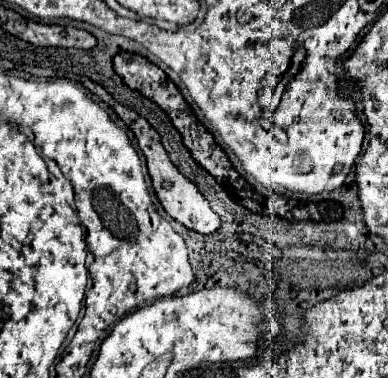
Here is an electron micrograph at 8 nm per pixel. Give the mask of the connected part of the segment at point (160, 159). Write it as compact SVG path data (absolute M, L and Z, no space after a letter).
M93 86L93 94L97 94L99 100L103 100L105 104L109 104L109 106L117 112L117 116L133 130L133 134L135 134L135 138L137 138L137 144L139 144L139 148L143 150L145 158L147 158L149 176L151 176L151 180L153 180L153 188L155 188L157 198L159 198L161 206L165 208L165 212L167 212L171 218L175 218L177 222L181 222L185 228L195 230L195 232L199 232L199 234L213 234L213 232L217 232L219 226L221 226L221 218L211 210L209 202L203 198L203 194L199 192L199 188L197 188L191 180L187 180L187 178L173 166L173 162L169 160L169 156L167 156L167 152L165 152L165 148L163 148L161 140L159 140L159 134L149 126L149 122L147 122L145 118L141 118L137 112L133 112L133 110L121 106L119 102L115 102L115 100L111 98L111 94L107 94L101 86Z

